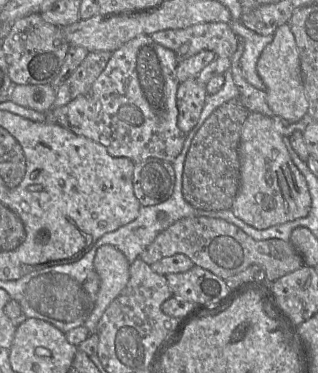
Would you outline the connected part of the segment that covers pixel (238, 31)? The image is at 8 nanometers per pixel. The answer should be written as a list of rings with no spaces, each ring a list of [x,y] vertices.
[[[231,20],[229,25],[238,39],[244,43],[244,51],[240,59],[244,78],[255,88],[265,90],[265,85],[257,73],[256,65],[263,49],[272,42],[273,35],[259,35],[246,28],[240,20]]]

